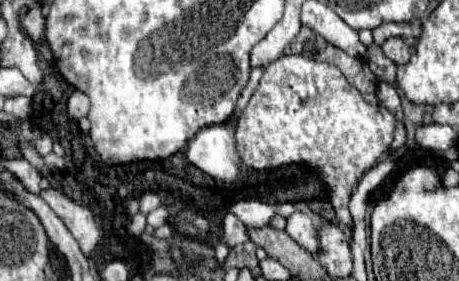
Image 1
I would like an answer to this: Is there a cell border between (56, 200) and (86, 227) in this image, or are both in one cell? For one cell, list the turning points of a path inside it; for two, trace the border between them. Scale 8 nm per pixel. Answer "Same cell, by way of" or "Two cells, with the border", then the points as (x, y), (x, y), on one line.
Same cell, by way of (74, 210)

